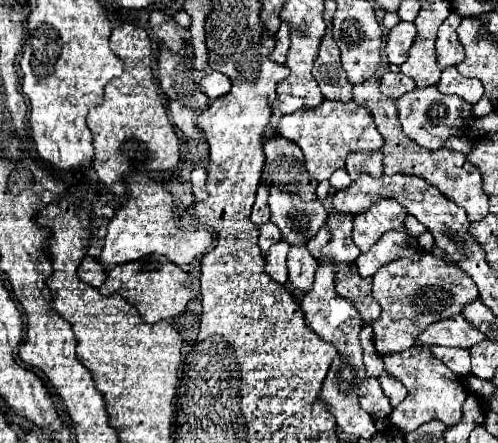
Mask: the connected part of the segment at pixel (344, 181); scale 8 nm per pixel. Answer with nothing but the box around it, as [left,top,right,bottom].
[329,169,351,191]

